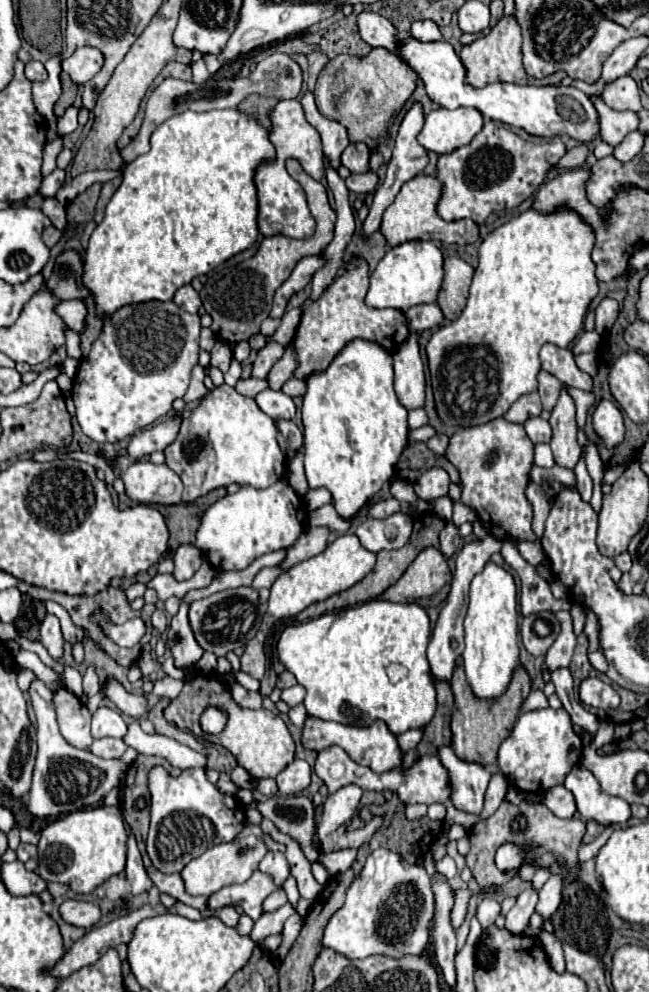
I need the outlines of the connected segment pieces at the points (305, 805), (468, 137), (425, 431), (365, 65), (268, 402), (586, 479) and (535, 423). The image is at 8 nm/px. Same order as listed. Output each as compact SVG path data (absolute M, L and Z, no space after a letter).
M274 795L268 799L262 799L256 809L262 813L264 819L270 819L282 833L294 837L308 861L316 861L320 855L312 847L312 833L314 833L314 805L304 795Z
M458 107L454 111L450 109L436 109L432 111L428 117L426 117L426 123L424 123L424 129L420 131L418 135L418 141L420 145L426 149L426 151L434 151L438 155L442 153L452 153L454 149L462 147L462 145L468 145L472 141L472 137L476 133L480 133L482 129L482 113L478 113L478 109L472 109L472 107Z
M425 425L414 431L410 431L408 435L408 443L427 442L436 434L436 431L430 425Z
M378 47L362 59L352 55L338 55L328 61L318 77L314 97L318 111L324 117L342 123L348 129L348 139L352 143L364 141L370 149L374 149L378 147L382 133L388 129L390 119L414 93L416 79L418 75L414 69L410 69L408 63L404 63L396 53Z
M264 389L262 393L256 395L256 403L258 407L268 415L272 417L274 421L280 421L280 419L294 419L294 401L292 397L288 397L286 393L282 391L272 391L272 389Z
M584 457L578 461L574 473L576 473L576 489L578 489L580 497L582 497L582 501L588 503L590 497L592 497L592 479L590 479L590 475L588 475L588 471L586 471Z
M532 417L524 423L526 435L530 437L532 443L548 443L550 441L550 423L544 421L542 417Z

